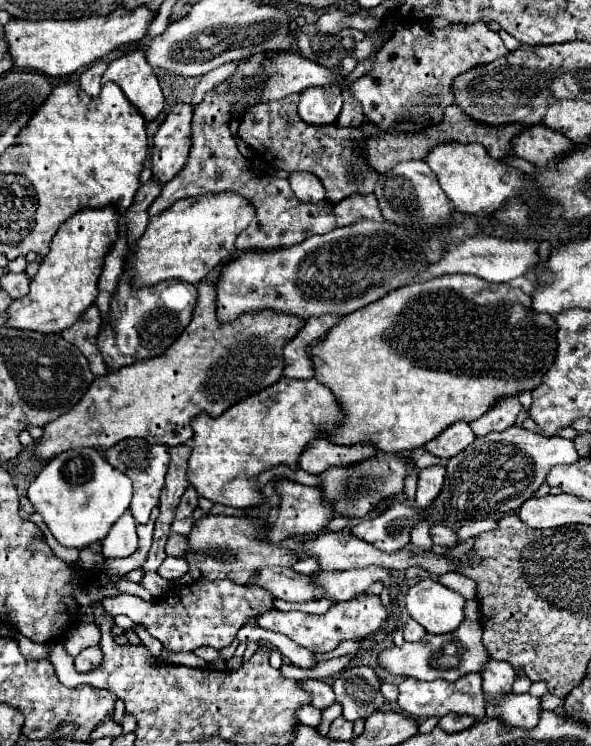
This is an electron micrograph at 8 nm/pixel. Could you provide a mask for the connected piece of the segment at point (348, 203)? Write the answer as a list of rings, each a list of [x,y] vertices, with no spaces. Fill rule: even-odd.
[[[375,194],[343,198],[341,202],[333,204],[333,214],[337,218],[337,226],[349,226],[361,218],[371,218],[377,222],[381,222],[383,218]]]

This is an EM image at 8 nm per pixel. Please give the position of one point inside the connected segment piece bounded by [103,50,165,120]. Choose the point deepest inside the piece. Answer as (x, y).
(132, 74)

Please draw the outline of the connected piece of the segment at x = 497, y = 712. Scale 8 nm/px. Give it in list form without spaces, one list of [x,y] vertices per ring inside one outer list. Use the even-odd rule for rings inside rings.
[[[511,694],[487,704],[487,718],[501,718],[503,722],[525,730],[533,730],[533,726],[537,726],[541,712],[541,700],[531,694]]]

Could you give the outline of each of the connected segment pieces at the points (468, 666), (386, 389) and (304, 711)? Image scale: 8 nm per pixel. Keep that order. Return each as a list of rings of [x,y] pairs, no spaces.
[[[465,620],[457,630],[449,632],[449,634],[425,634],[425,638],[421,642],[415,644],[403,644],[399,646],[391,646],[387,648],[379,660],[381,666],[387,668],[391,674],[395,676],[413,676],[417,680],[449,680],[455,682],[457,678],[469,674],[469,672],[481,672],[485,662],[489,660],[487,648],[481,640],[483,636],[483,628],[479,622],[473,620]]]
[[[445,274],[445,276],[431,278],[427,282],[417,282],[417,284],[409,284],[405,288],[393,290],[385,298],[373,302],[371,306],[365,306],[341,318],[339,324],[335,324],[335,328],[331,328],[323,340],[309,346],[315,378],[323,386],[329,386],[329,390],[333,390],[333,396],[337,398],[345,414],[343,424],[339,424],[337,428],[321,436],[337,444],[371,444],[371,446],[377,446],[379,452],[405,452],[405,450],[425,446],[429,440],[433,440],[453,422],[457,420],[471,422],[477,416],[483,416],[491,408],[491,404],[495,404],[495,400],[499,400],[503,394],[517,394],[521,390],[533,390],[535,386],[539,386],[541,376],[551,368],[557,352],[555,332],[557,332],[555,320],[549,314],[535,314],[531,310],[531,296],[525,294],[521,288],[511,288],[509,284],[493,284],[469,274]]]
[[[303,704],[299,710],[295,710],[295,718],[309,726],[319,726],[321,722],[321,710],[313,708],[311,704]]]

